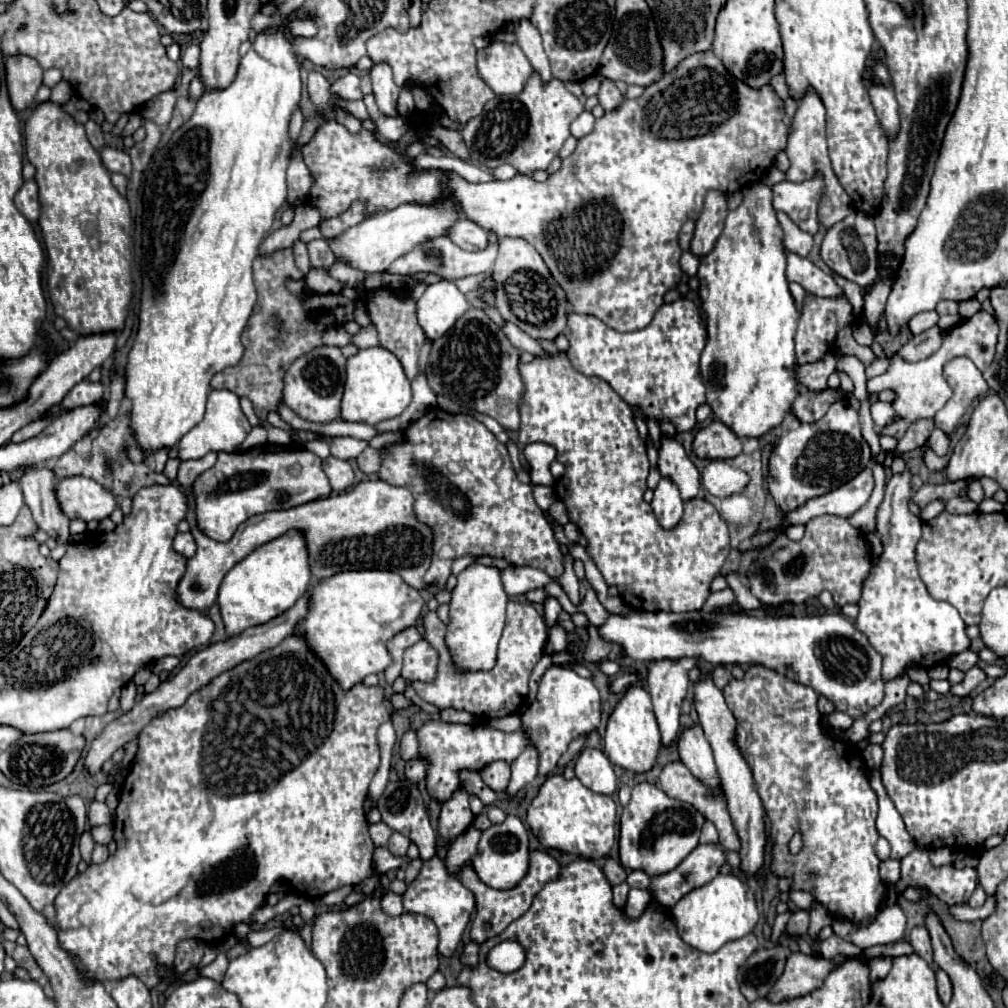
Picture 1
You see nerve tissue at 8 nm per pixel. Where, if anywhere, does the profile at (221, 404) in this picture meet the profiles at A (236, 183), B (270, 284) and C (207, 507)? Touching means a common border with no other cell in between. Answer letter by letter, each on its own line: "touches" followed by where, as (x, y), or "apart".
A: touches (200, 421)
B: touches (228, 390)
C: touches (226, 451)

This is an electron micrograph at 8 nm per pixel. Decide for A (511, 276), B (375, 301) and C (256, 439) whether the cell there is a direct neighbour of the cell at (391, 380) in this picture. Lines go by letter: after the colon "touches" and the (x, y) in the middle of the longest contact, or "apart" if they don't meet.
A: apart
B: touches (398, 360)
C: apart

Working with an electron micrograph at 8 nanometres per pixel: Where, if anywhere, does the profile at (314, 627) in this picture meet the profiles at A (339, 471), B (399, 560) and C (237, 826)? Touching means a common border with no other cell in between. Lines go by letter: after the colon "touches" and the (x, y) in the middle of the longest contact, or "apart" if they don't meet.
A: apart
B: touches (372, 569)
C: touches (324, 665)

